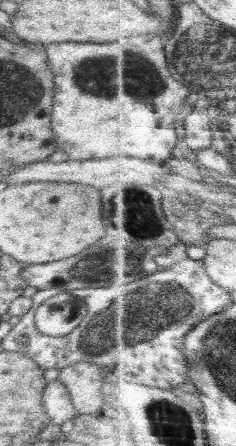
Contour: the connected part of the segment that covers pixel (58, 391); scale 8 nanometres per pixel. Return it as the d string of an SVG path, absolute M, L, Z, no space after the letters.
M56 380L47 384L42 394L43 404L53 424L63 424L78 413L67 388Z

